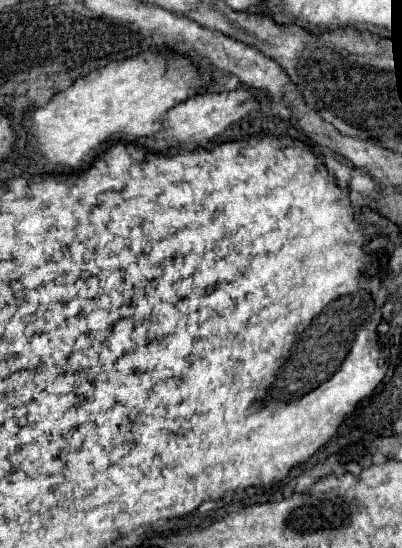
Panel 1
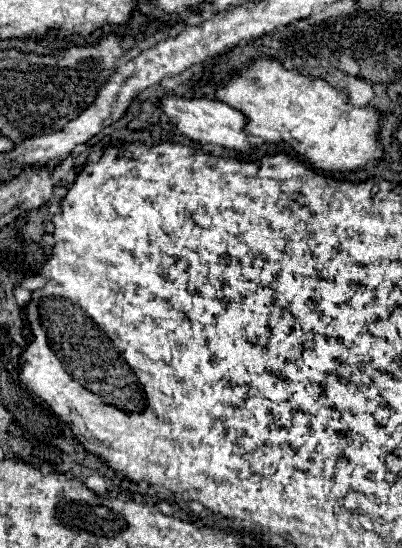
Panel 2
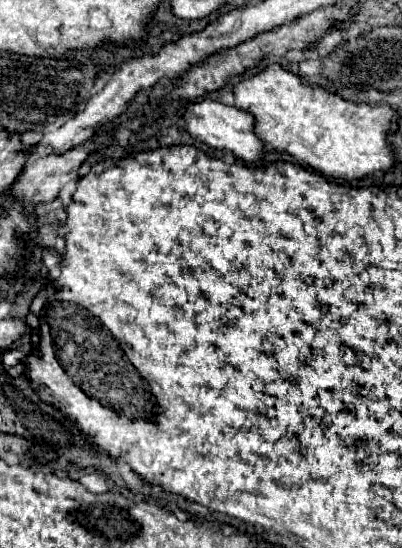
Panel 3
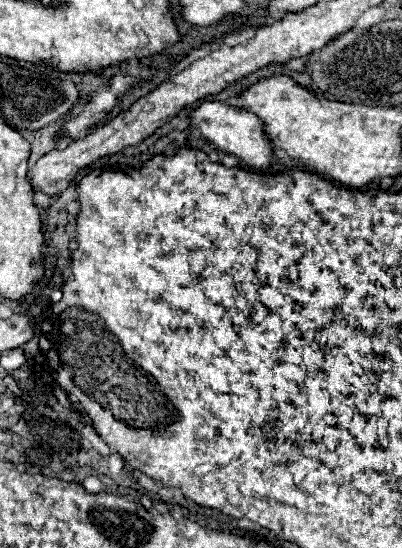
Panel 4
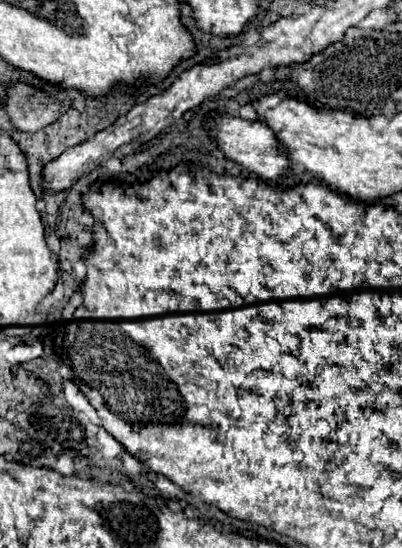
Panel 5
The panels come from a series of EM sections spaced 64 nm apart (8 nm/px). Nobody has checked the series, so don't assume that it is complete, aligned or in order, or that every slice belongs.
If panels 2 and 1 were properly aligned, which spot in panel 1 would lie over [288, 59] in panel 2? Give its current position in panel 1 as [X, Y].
[113, 59]

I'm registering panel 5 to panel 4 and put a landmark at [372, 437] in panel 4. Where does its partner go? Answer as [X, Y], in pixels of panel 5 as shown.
[371, 427]

